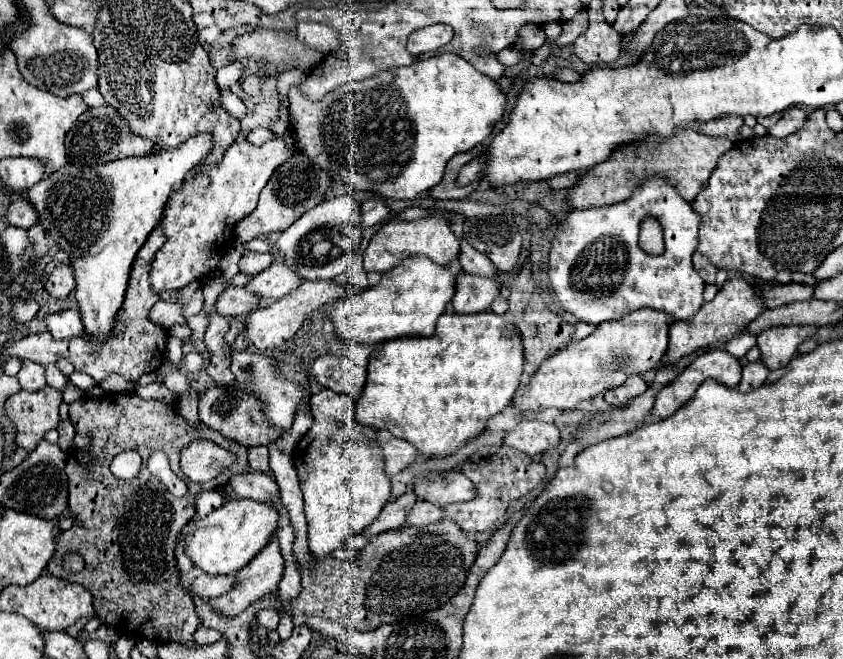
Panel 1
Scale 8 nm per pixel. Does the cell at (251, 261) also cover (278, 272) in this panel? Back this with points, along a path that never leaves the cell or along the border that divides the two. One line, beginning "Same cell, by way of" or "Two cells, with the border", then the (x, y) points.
Two cells, with the border (252, 276), (255, 276), (256, 274), (259, 274), (260, 272), (263, 272), (264, 270), (270, 268), (272, 262), (275, 262), (276, 257)

